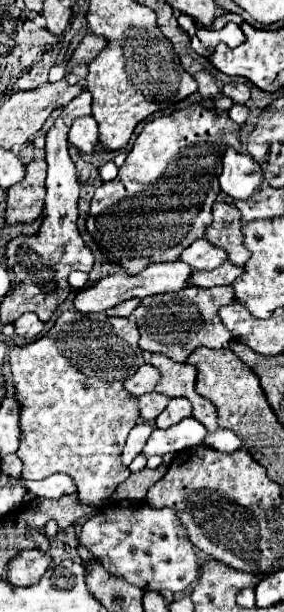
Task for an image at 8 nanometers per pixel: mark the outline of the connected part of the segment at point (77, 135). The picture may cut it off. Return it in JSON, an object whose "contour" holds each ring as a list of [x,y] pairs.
{"contour":[[[93,117],[75,119],[69,131],[69,141],[85,155],[93,155],[99,145],[99,131],[97,121]]]}

